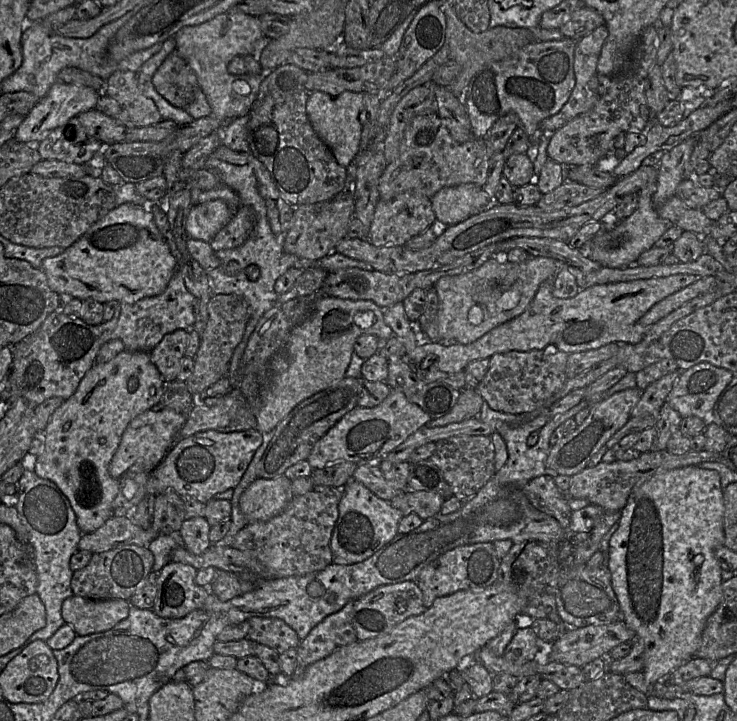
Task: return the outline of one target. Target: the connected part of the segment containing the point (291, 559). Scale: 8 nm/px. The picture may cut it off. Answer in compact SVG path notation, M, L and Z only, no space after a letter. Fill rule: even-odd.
M316 488L291 499L286 508L267 521L248 523L235 536L231 547L264 564L271 578L302 576L323 570L333 562L331 538L339 516L343 488Z

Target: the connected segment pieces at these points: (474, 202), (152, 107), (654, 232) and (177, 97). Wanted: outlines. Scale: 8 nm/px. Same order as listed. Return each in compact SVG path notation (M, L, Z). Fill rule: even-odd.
M467 183L440 189L432 196L431 203L437 221L449 226L487 209L492 201L483 187Z
M116 70L107 78L104 87L106 96L115 100L126 111L133 126L136 128L147 127L159 123L162 118L155 103L145 97L138 87L138 78L135 72L129 70Z
M656 182L643 186L638 192L637 209L625 220L619 222L613 212L608 223L602 223L601 231L579 249L582 255L608 268L625 268L634 264L640 254L653 247L672 225L660 218L655 210L652 200L655 190Z
M176 51L167 56L152 78L156 91L177 108L185 109L198 87L196 75Z

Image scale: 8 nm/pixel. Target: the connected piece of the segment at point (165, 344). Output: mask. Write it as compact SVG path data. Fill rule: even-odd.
M176 330L166 334L149 354L165 383L173 382L180 371L188 343L188 330Z

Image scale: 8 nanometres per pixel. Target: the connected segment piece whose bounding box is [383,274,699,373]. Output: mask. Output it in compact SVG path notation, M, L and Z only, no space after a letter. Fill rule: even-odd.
M678 274L595 285L581 289L576 296L568 299L554 297L553 283L546 281L539 286L535 297L522 314L498 325L468 344L444 345L439 342L421 340L415 323L407 318L402 302L383 308L384 320L393 330L394 335L404 344L406 359L409 363L418 363L427 355L433 354L438 359L438 368L441 371L457 373L464 371L472 361L489 359L494 354L509 351L539 350L547 345L555 345L559 350L571 354L598 349L609 343L639 343L649 328L639 324L639 319L656 303L695 283L698 279L695 275Z

